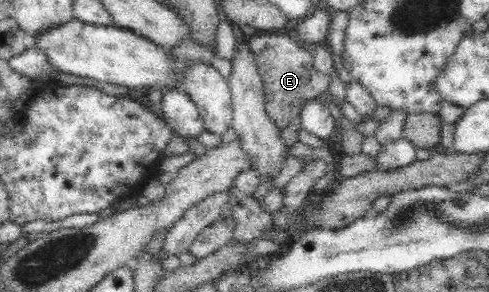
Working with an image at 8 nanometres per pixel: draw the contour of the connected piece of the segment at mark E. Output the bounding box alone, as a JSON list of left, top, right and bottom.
[247,31,331,128]

